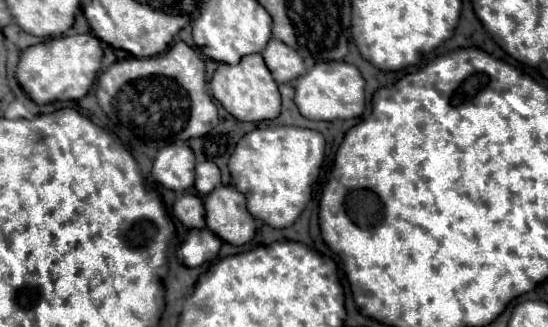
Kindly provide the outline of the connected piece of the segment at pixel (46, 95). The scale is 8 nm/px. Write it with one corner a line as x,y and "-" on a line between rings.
74,34
47,39
26,48
20,54
16,78
22,90
36,104
48,104
54,100
80,100
90,92
101,69
102,57
100,40
92,34

